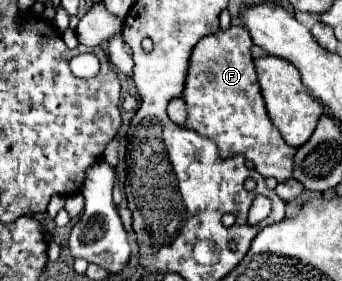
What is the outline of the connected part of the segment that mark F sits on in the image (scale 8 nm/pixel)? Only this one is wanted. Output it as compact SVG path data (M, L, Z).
M232 25L226 31L220 29L196 43L184 83L188 113L184 127L196 131L200 137L212 139L218 145L222 159L228 159L228 155L244 155L262 177L286 181L292 177L296 149L282 139L280 131L266 115L268 111L258 87L250 47L250 33L240 25Z

